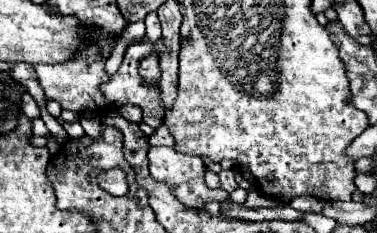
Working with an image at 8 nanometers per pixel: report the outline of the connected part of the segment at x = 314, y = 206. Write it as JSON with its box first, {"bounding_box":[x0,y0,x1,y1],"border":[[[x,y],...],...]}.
{"bounding_box":[290,195,324,213],"border":[[[306,195],[306,197],[294,197],[290,201],[290,205],[298,211],[304,211],[304,213],[320,213],[322,207],[324,207],[324,201],[312,197],[312,195]]]}

